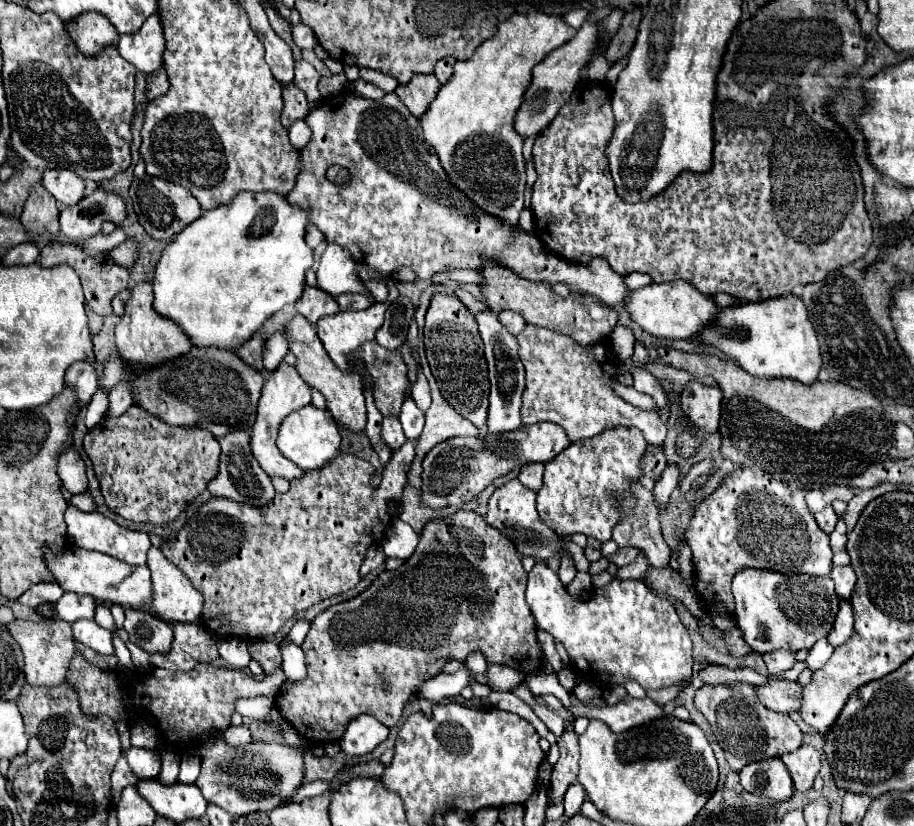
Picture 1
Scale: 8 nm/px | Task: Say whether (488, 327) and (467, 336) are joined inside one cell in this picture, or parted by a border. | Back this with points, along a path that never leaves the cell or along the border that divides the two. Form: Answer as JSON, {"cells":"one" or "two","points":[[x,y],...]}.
{"cells":"two","points":[[474,315],[478,332],[484,343],[484,354],[491,384],[488,413]]}

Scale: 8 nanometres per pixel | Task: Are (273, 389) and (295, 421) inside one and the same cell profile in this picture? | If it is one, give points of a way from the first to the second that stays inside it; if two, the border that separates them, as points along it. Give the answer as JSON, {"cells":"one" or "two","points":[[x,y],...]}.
{"cells":"two","points":[[292,461],[288,460],[276,446],[278,428],[281,421],[284,421],[284,418],[290,412],[311,403]]}

